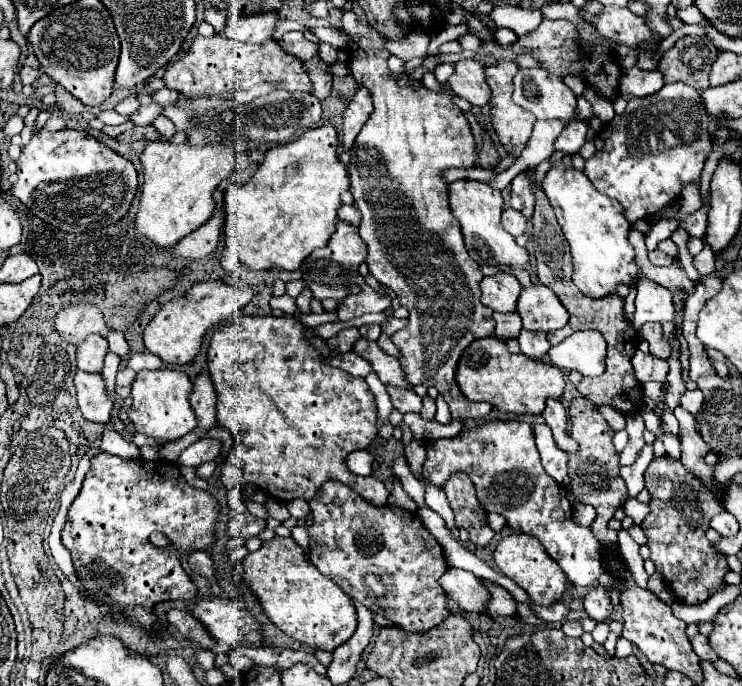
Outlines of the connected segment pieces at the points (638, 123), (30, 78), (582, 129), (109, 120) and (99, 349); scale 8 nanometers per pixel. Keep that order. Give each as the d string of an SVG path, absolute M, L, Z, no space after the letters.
M670 83L648 99L628 101L624 115L616 115L610 125L596 135L594 145L596 153L586 159L584 173L600 193L616 199L622 205L626 221L636 223L644 215L656 213L666 203L680 199L680 191L686 183L700 181L704 161L712 151L712 137L708 135L708 113L704 111L700 93L696 93L694 87L688 87L686 83Z
M22 65L18 75L20 75L22 85L32 85L32 83L34 83L34 79L38 79L40 71L38 71L38 69L34 69L34 67L30 67L30 65Z
M570 123L556 139L554 147L556 151L562 151L566 155L572 155L572 153L578 153L578 149L584 145L586 141L586 131L588 131L588 125L586 123Z
M102 111L96 115L98 121L102 121L104 125L120 125L120 123L126 123L128 117L126 115L118 115L116 111Z
M88 335L76 347L78 369L88 371L88 373L102 373L102 363L104 363L106 351L108 351L108 343L102 335Z

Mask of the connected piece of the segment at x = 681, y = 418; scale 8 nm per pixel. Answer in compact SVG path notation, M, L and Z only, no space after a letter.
M680 405L674 409L674 415L680 425L680 431L678 431L678 437L682 443L680 461L684 463L684 467L688 467L688 471L696 473L710 487L712 485L712 467L704 463L704 455L708 453L708 447L702 443L702 439L698 437L696 429L694 429L694 425L696 425L694 415Z

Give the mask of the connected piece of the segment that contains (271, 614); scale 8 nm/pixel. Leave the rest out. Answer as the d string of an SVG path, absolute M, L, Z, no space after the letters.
M274 537L264 541L254 553L248 553L242 567L234 571L234 583L240 581L252 591L266 617L292 639L322 651L334 651L356 631L354 603L332 579L324 579L320 571L302 557L302 549L292 537Z

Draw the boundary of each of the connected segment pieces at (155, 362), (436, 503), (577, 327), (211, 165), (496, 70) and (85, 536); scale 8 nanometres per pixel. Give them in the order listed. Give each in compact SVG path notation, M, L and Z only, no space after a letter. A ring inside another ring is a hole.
M144 351L144 353L134 353L134 355L130 355L128 367L138 373L138 371L142 371L142 369L160 369L160 367L166 367L166 365L162 363L162 359L160 359L158 355L150 355L148 351Z
M426 485L426 505L444 519L444 523L446 523L446 527L450 529L452 537L458 541L458 527L456 527L456 523L454 523L454 513L452 513L452 509L450 509L450 505L448 505L446 493L444 493L440 487Z
M526 167L524 173L530 177L532 183L532 193L536 197L536 207L534 207L534 217L532 217L532 241L534 241L534 257L536 257L536 275L540 279L542 285L550 287L558 299L562 301L562 305L568 309L570 313L570 321L556 331L548 333L548 341L552 345L556 345L558 341L562 341L564 337L568 337L574 331L584 331L584 329L592 329L592 331L600 331L602 337L608 343L608 355L606 355L606 371L600 377L582 377L582 381L578 383L578 391L592 399L596 405L610 405L616 411L620 411L622 415L636 415L642 413L644 409L644 393L642 393L642 385L638 383L638 379L634 377L634 369L632 369L632 355L638 349L638 331L634 329L634 325L626 319L624 315L624 297L620 297L616 291L600 297L600 299L592 299L586 297L572 281L572 257L570 257L570 245L556 221L554 209L548 203L548 197L544 195L544 191L536 185L536 167Z
M162 115L154 121L154 127L164 137L162 141L152 141L140 155L144 167L144 185L140 193L140 207L134 221L134 231L148 237L158 249L168 249L180 239L204 225L214 213L212 193L222 179L226 179L240 159L240 167L250 165L248 141L236 139L232 143L214 143L204 147L170 145L168 137L176 133L172 123Z
M500 61L492 67L484 67L484 75L486 75L486 83L492 91L492 97L490 97L490 103L492 103L492 109L490 109L490 115L492 115L492 127L494 127L494 133L498 135L498 141L502 143L502 147L506 149L508 155L516 155L520 157L522 149L526 147L530 135L532 135L532 127L536 123L536 117L528 111L524 111L522 107L518 107L514 101L512 101L512 77L516 75L518 67L516 63L512 61Z
M98 453L90 459L90 469L84 477L84 485L68 509L68 519L62 529L62 545L70 551L74 567L80 575L82 585L90 595L110 605L112 611L122 611L136 619L136 607L140 603L160 603L160 601L186 601L196 597L196 587L192 579L180 565L180 557L186 551L206 551L214 539L214 523L218 517L218 501L202 489L190 487L178 471L176 463L164 459L158 461L124 461L110 453ZM160 531L174 543L174 553L154 549L148 543L150 533Z

